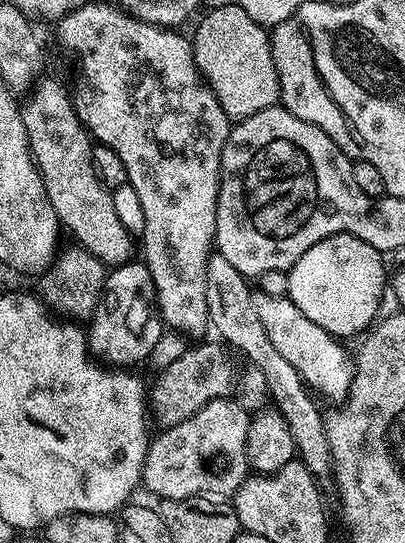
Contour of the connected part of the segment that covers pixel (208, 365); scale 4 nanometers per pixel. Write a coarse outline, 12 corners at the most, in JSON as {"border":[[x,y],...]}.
{"border":[[222,342],[188,346],[154,377],[149,411],[166,429],[235,387]]}

